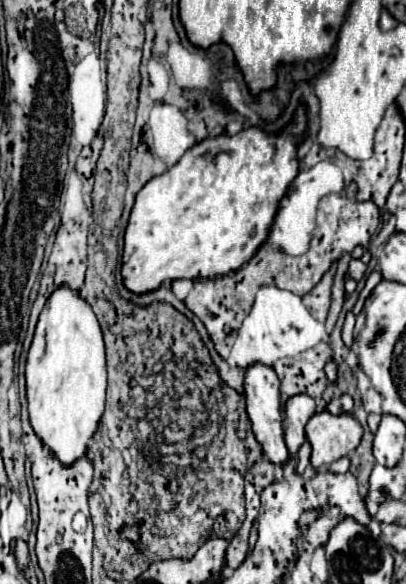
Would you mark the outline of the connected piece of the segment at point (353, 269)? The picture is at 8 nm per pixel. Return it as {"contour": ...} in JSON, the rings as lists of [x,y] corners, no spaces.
{"contour":[[[352,259],[350,265],[348,265],[348,275],[356,281],[360,281],[364,275],[366,275],[366,265],[360,261],[360,259]]]}

